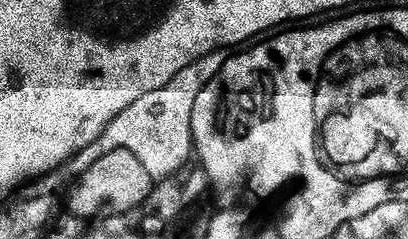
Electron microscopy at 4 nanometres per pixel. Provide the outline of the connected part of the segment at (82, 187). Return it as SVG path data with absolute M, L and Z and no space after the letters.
M116 148L103 154L103 158L95 158L95 162L87 166L85 173L77 177L67 192L67 208L75 215L86 218L109 218L105 216L121 216L124 212L136 213L154 183L153 177L147 174L147 169L139 163L135 154L131 154L131 150Z

